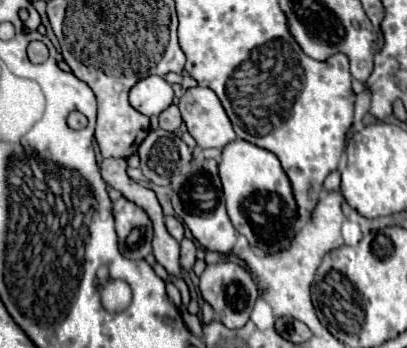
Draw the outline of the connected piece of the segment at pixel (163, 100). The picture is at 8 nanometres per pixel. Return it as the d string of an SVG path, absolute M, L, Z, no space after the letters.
M162 76L142 78L130 90L130 104L146 116L164 112L172 104L172 98L174 98L172 86Z

